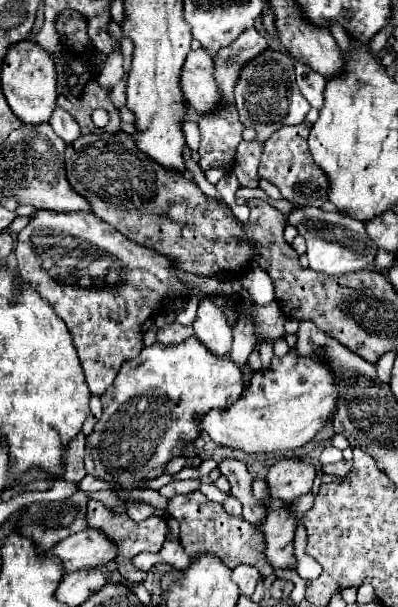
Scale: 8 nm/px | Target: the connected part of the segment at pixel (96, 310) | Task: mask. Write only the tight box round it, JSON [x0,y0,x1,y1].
[16,210,202,396]

